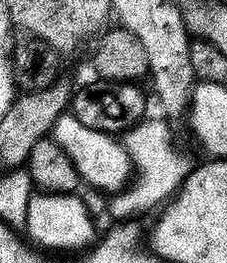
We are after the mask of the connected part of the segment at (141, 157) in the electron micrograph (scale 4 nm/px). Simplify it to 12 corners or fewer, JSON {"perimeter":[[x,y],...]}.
{"perimeter":[[163,122],[126,131],[137,177],[111,198],[119,220],[162,207],[183,185],[186,160]]}

